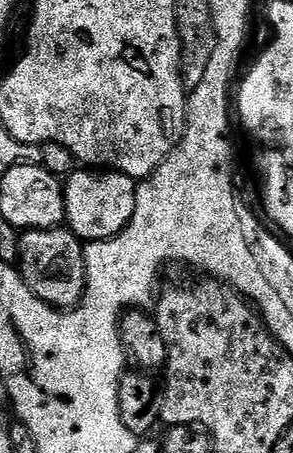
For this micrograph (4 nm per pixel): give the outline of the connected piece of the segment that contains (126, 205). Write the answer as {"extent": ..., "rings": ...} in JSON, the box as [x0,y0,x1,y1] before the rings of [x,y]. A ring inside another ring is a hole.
{"extent":[65,169,138,241],"rings":[[[79,169],[65,176],[65,226],[83,241],[112,239],[132,221],[136,209],[138,183],[119,171],[109,169]]]}

